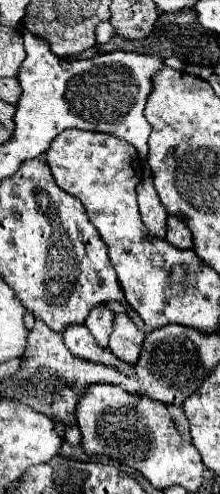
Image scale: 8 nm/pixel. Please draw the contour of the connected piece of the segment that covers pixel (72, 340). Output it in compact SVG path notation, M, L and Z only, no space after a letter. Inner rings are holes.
M68 325L62 333L66 347L70 349L72 355L88 359L88 361L96 361L96 363L104 363L104 365L112 365L122 369L124 373L132 373L132 365L112 357L110 351L102 351L98 349L96 341L92 341L92 335L88 331L86 325Z

